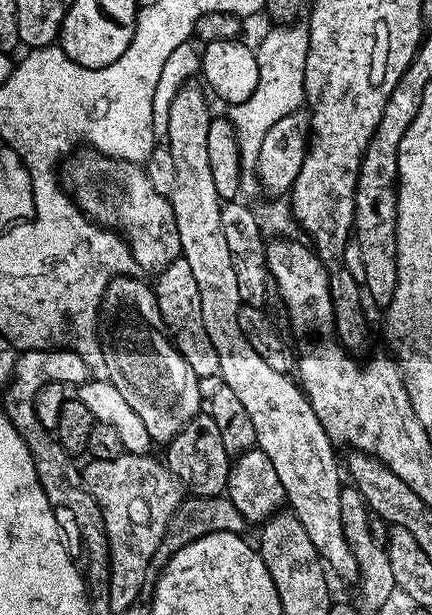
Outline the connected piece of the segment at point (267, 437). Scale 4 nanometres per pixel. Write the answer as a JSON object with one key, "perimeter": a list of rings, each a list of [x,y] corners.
{"perimeter":[[[194,83],[184,84],[170,104],[166,145],[175,163],[175,181],[170,199],[174,222],[178,222],[181,253],[186,262],[190,262],[190,271],[198,282],[198,298],[202,298],[202,326],[206,326],[206,334],[210,334],[214,350],[218,350],[218,376],[244,403],[254,422],[257,435],[255,447],[262,449],[266,458],[274,462],[274,470],[284,487],[287,507],[296,515],[298,522],[302,522],[320,559],[333,577],[355,581],[360,574],[358,562],[346,542],[342,510],[338,506],[342,468],[336,465],[337,449],[326,430],[322,430],[322,422],[318,422],[318,414],[314,414],[303,387],[291,375],[262,362],[254,346],[246,342],[246,334],[242,334],[242,326],[238,322],[242,307],[238,281],[230,262],[230,249],[226,247],[226,234],[222,234],[220,229],[222,201],[218,189],[214,187],[208,156],[208,132],[214,116],[208,113],[208,104],[204,101],[205,89]]]}

